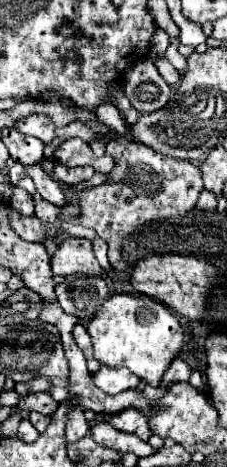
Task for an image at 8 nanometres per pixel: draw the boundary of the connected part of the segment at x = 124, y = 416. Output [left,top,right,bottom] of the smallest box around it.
[107,408,151,440]

